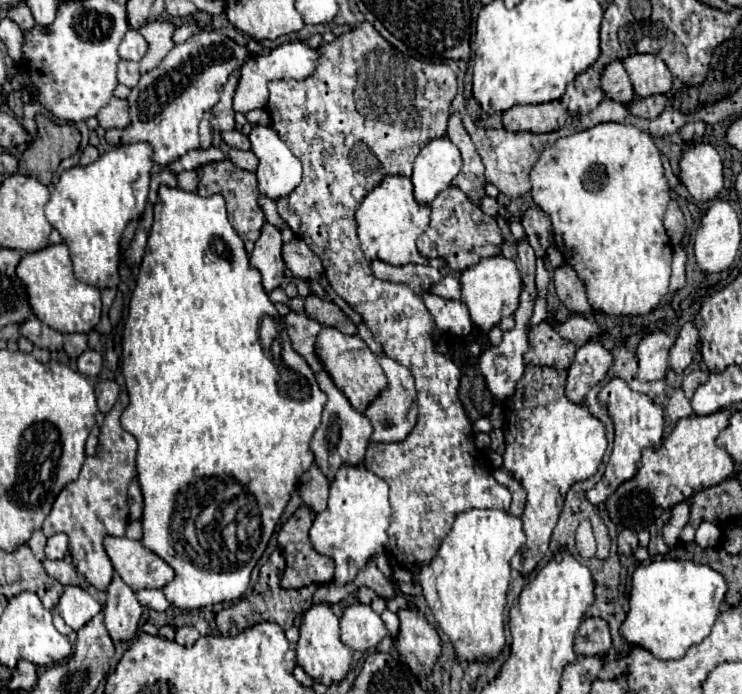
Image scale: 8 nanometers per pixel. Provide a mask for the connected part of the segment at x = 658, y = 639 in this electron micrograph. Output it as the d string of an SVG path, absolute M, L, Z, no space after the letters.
M658 560L648 566L640 566L632 576L632 592L630 592L630 610L620 628L622 636L632 646L642 646L650 650L656 658L676 660L686 654L686 650L694 644L700 644L712 630L712 624L720 612L720 604L726 594L726 580L720 572L710 568L708 564L694 564L690 560Z

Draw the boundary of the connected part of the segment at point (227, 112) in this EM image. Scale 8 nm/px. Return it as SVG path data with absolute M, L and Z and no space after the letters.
M232 72L232 76L228 78L228 82L224 84L224 90L222 90L222 96L220 96L220 102L212 108L212 116L210 116L210 124L214 130L232 130L234 128L234 110L232 110L232 96L236 92L236 86L238 86L238 76L240 72Z

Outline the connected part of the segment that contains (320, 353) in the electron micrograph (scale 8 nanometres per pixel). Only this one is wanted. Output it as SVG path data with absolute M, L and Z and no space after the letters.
M322 328L316 338L316 356L356 412L364 412L368 404L386 388L386 376L376 356L360 336L346 336L336 328Z

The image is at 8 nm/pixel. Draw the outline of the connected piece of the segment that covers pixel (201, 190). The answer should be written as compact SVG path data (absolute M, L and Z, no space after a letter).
M228 158L220 160L220 162L208 162L196 168L198 174L198 194L206 196L208 192L222 192L222 196L226 198L226 210L228 210L228 220L234 226L236 234L242 238L246 252L250 254L254 248L254 242L260 238L260 230L266 224L264 212L258 204L260 198L260 190L258 190L258 182L256 182L256 174L236 168Z

